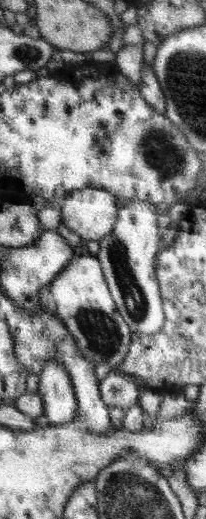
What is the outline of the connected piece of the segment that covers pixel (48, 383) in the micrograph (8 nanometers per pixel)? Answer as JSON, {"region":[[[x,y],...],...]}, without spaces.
{"region":[[[55,358],[40,371],[37,395],[43,400],[44,415],[51,424],[73,422],[79,414],[72,378]]]}

